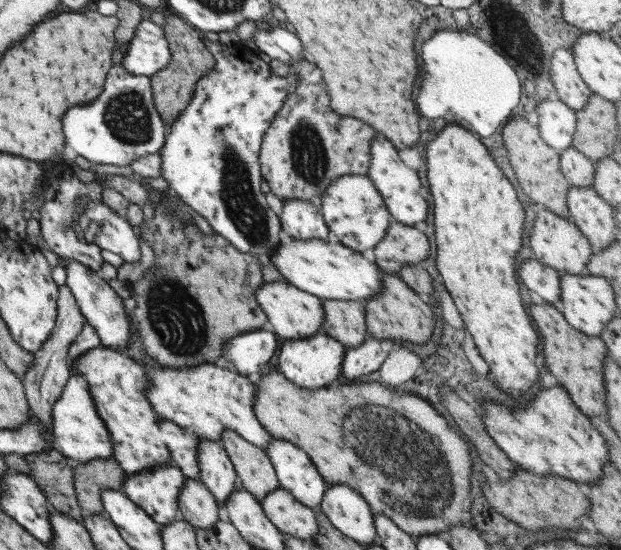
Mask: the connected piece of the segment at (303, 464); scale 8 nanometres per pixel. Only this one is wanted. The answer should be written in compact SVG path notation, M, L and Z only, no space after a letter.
M272 437L264 453L274 468L279 487L302 505L318 507L329 484L316 471L306 452L284 439Z

